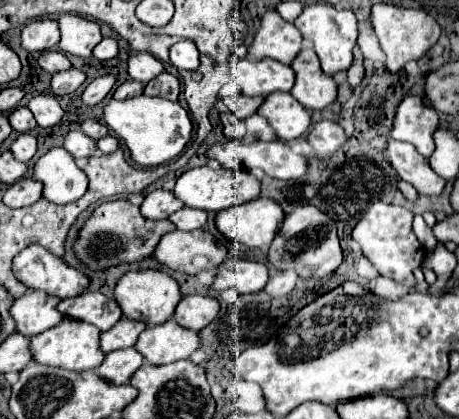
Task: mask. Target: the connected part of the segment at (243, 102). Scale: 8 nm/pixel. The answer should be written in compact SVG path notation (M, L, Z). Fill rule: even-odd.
M243 93L235 95L235 97L223 97L225 107L239 119L247 119L249 115L253 115L263 101L265 101L263 97L247 97Z

